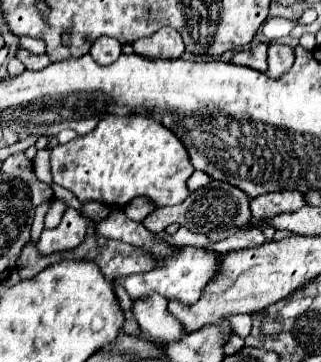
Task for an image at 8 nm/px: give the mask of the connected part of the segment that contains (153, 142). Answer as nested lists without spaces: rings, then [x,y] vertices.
[[[144,115],[104,117],[94,131],[50,151],[54,183],[72,191],[80,203],[100,201],[124,207],[134,197],[150,197],[156,207],[178,205],[188,197],[186,181],[194,173],[182,141]]]

